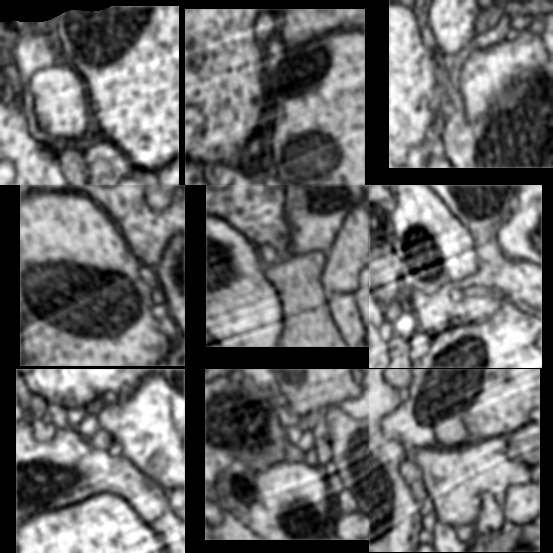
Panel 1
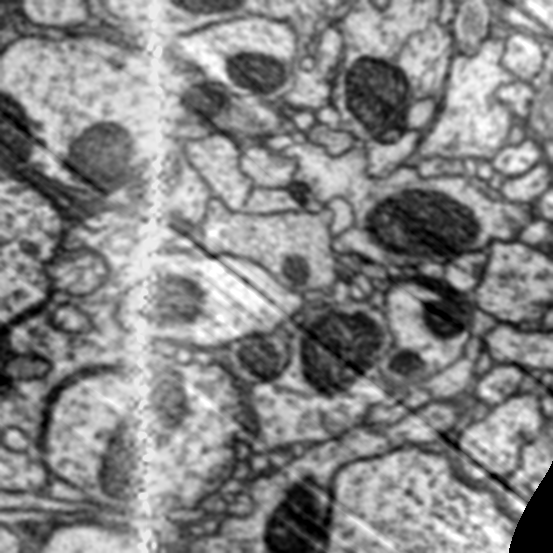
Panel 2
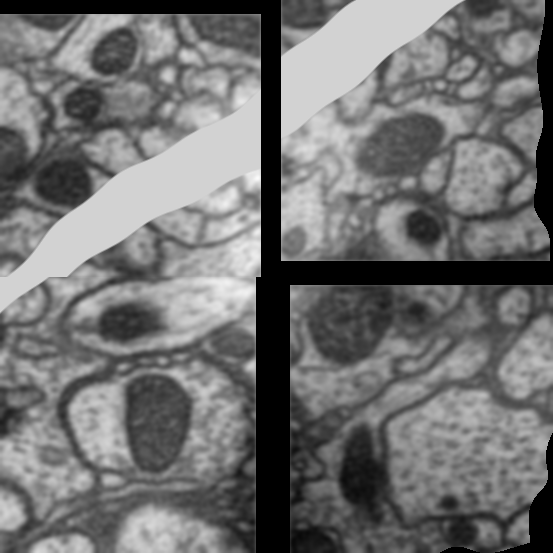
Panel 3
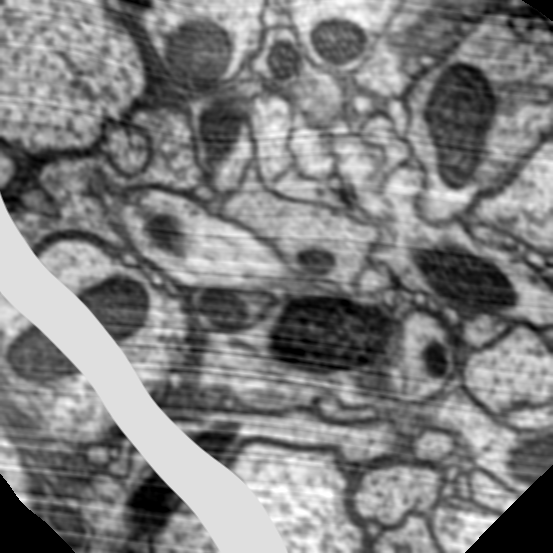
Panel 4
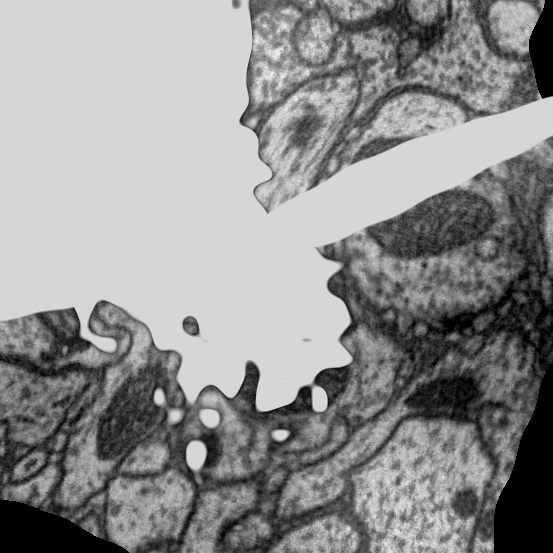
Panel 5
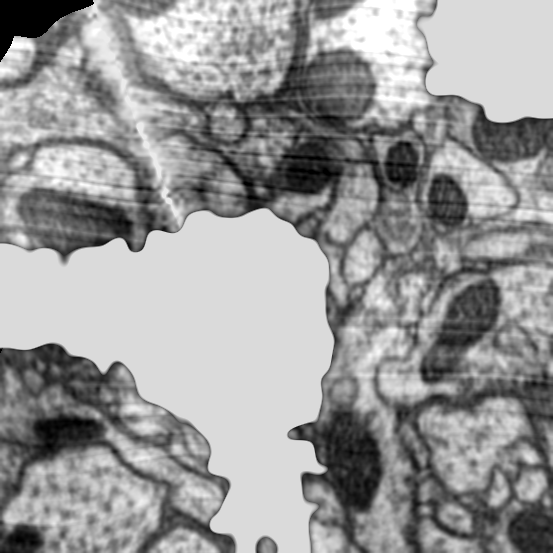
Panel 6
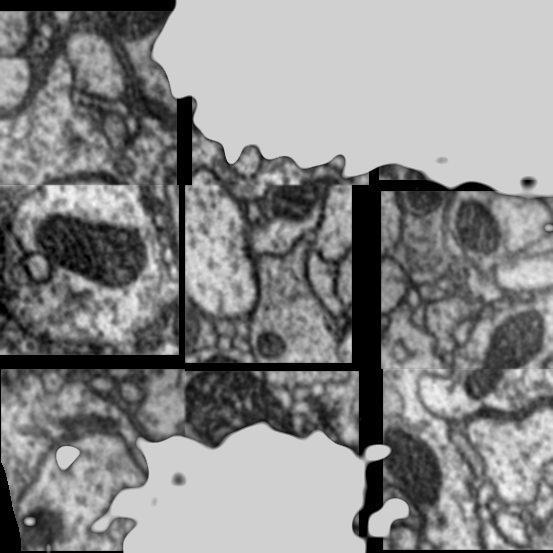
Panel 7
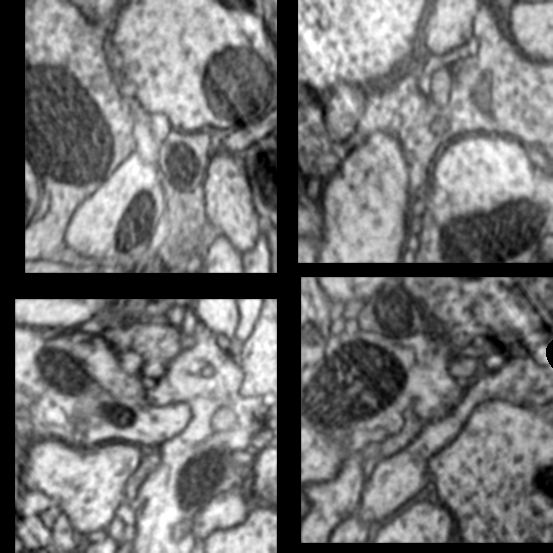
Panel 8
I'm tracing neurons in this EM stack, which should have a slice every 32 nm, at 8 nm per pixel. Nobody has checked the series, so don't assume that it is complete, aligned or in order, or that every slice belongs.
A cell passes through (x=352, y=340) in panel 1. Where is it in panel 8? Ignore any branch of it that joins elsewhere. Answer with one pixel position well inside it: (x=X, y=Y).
(x=256, y=264)

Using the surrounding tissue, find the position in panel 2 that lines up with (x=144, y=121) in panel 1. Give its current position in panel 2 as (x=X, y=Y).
(x=0, y=292)

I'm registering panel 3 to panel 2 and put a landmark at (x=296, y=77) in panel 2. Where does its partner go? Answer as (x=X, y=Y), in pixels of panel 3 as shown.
(x=142, y=34)

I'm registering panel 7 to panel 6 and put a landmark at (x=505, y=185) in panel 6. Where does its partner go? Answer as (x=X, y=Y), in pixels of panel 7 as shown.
(x=538, y=208)

